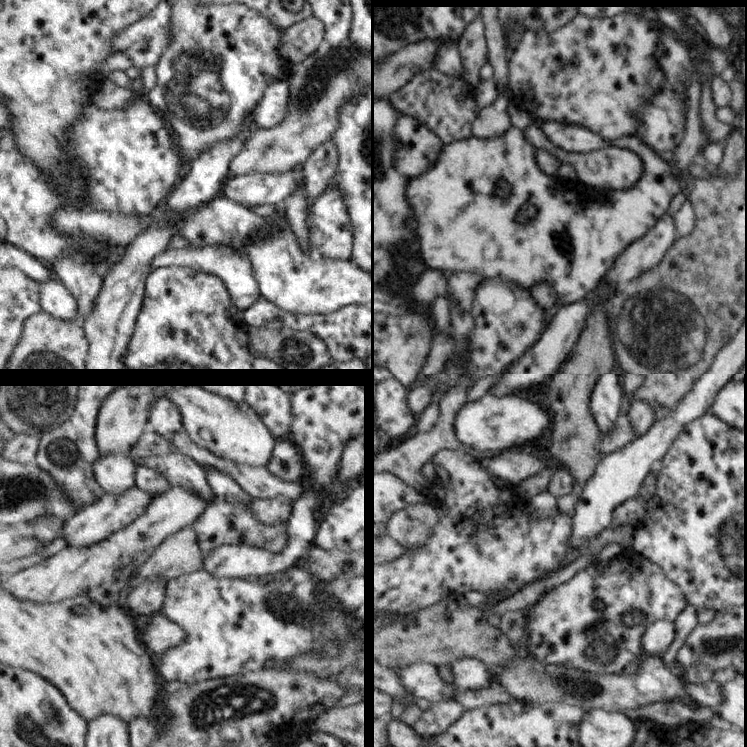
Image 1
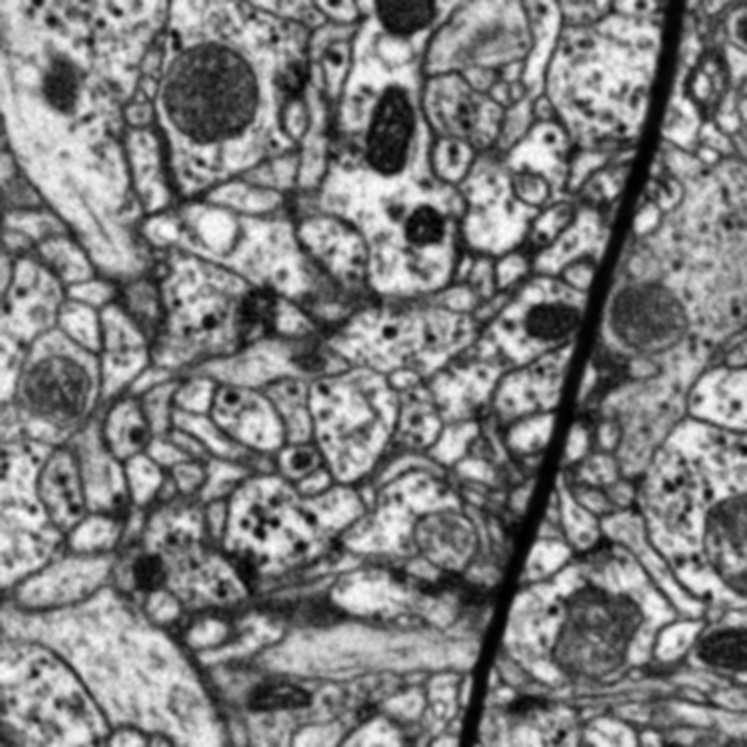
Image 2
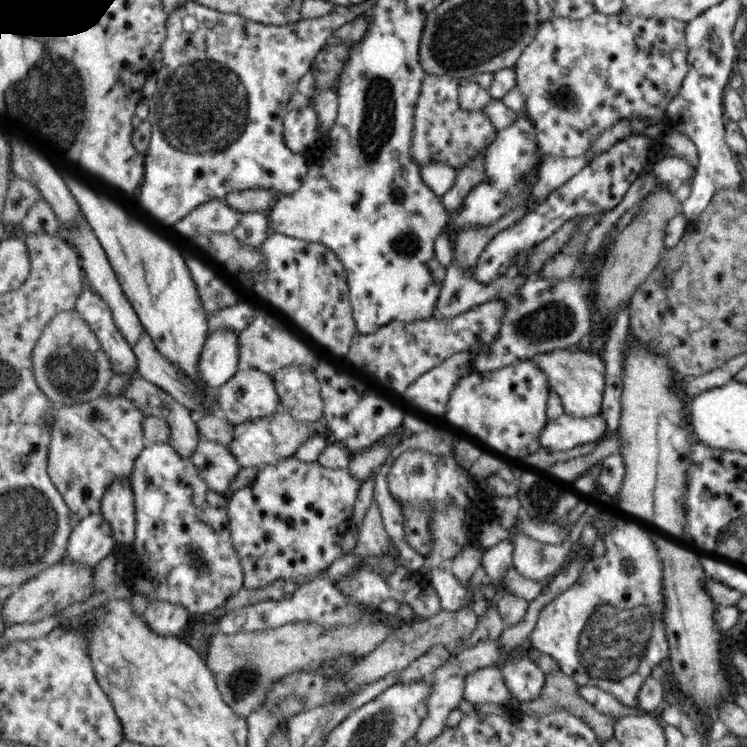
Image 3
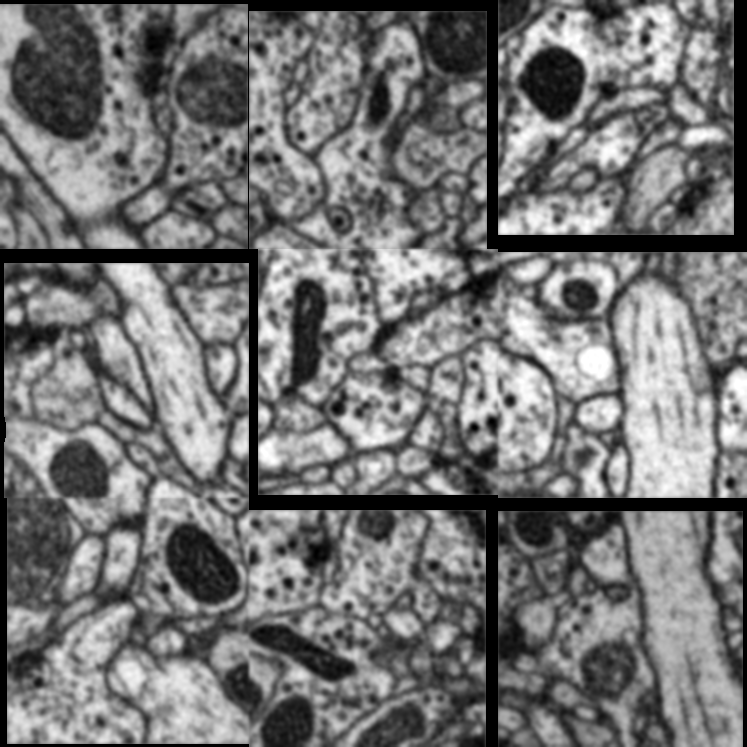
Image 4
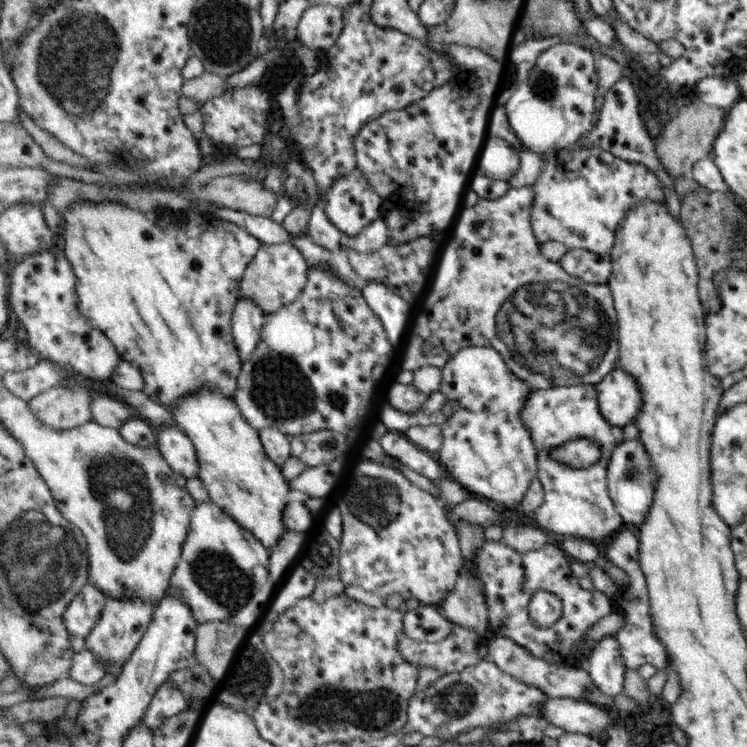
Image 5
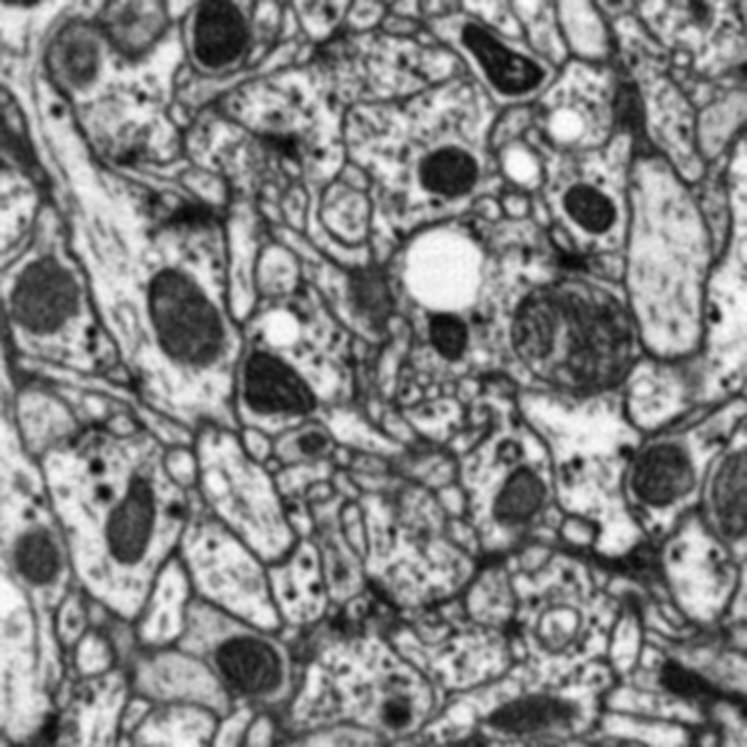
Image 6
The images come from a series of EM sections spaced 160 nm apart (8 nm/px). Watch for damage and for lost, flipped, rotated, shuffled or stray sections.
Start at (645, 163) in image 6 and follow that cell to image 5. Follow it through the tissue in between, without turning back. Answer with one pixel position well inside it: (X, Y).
(688, 561)

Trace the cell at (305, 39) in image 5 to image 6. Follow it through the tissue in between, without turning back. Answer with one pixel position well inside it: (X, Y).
(322, 9)

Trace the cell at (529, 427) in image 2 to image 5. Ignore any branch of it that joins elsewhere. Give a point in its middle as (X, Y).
(619, 399)

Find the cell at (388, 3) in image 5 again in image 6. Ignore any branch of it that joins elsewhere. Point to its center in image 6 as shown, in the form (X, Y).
(367, 14)

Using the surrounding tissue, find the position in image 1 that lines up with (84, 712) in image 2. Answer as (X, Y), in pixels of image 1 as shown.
(71, 723)

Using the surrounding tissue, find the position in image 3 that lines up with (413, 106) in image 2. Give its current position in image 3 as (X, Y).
(395, 114)

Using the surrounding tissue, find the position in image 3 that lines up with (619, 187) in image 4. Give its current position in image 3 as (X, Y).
(628, 210)

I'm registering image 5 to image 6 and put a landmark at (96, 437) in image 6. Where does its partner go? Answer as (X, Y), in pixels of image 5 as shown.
(106, 441)

